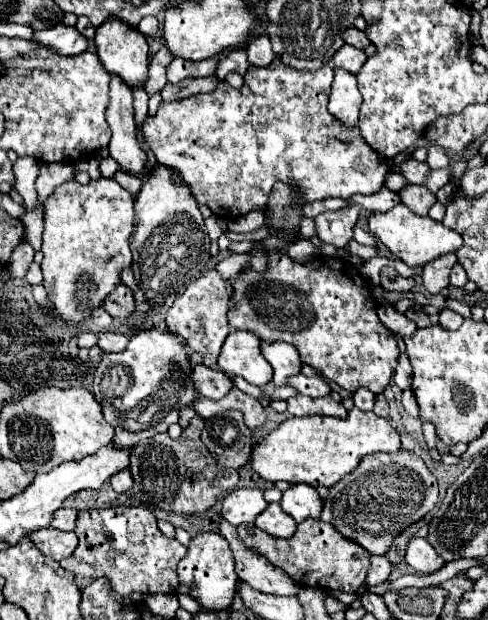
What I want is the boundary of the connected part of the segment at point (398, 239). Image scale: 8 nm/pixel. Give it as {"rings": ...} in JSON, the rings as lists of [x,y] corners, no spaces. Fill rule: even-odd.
{"rings":[[[397,203],[393,209],[385,213],[373,213],[369,217],[369,231],[377,241],[381,241],[397,259],[405,261],[409,267],[425,267],[439,255],[457,251],[463,245],[463,239],[459,237],[459,233],[443,227],[439,221],[433,221],[431,217],[415,215],[403,203]]]}

